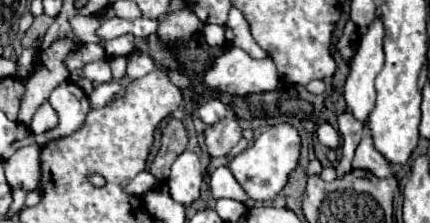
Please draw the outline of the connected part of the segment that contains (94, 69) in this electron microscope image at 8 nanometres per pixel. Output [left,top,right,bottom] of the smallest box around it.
[69,60,111,84]

